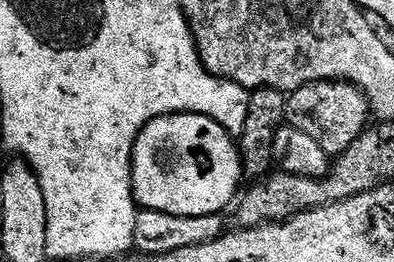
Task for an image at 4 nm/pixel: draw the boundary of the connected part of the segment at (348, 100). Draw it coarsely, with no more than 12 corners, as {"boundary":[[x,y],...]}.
{"boundary":[[353,83],[255,88],[238,137],[244,175],[274,167],[287,120],[329,157],[370,123]]}

